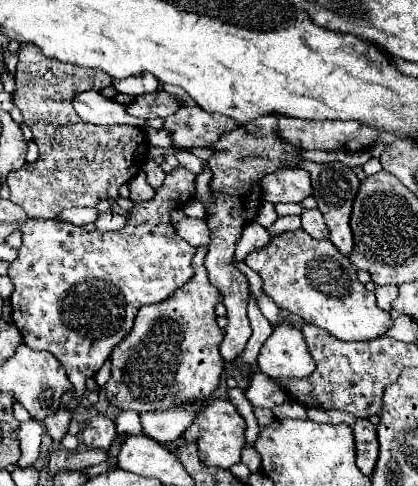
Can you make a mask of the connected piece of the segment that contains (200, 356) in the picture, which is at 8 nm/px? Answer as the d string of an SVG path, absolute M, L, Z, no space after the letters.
M197 248L197 254L193 258L193 268L195 268L193 278L167 300L141 308L141 312L135 318L133 332L113 350L111 378L105 390L109 402L119 406L121 410L135 410L141 414L141 412L169 408L173 404L183 404L189 400L209 400L213 396L225 364L219 354L219 344L225 332L217 326L215 304L221 302L221 292L207 278L207 268L203 264L205 254L207 248Z

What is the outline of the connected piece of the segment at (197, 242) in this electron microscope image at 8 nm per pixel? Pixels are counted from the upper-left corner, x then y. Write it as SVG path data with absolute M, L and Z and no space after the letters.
M183 218L177 222L175 226L177 234L187 240L191 246L205 246L211 242L209 238L209 228L205 228L205 220L197 220L197 218Z

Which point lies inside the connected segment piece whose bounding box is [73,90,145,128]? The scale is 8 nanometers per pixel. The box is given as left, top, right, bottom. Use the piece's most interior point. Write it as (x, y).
(92, 107)

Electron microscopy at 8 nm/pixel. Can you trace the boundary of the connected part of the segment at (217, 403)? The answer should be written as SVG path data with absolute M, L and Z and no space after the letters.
M215 398L191 424L189 430L183 432L185 442L197 444L199 458L205 466L217 466L217 468L231 468L233 464L241 462L241 448L245 446L245 420L237 412L237 408L225 400L225 398Z

